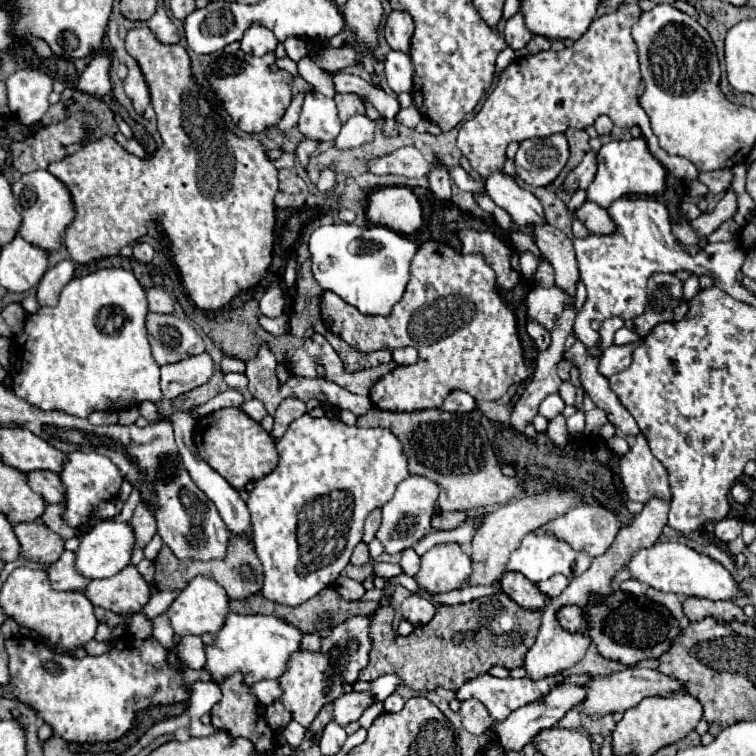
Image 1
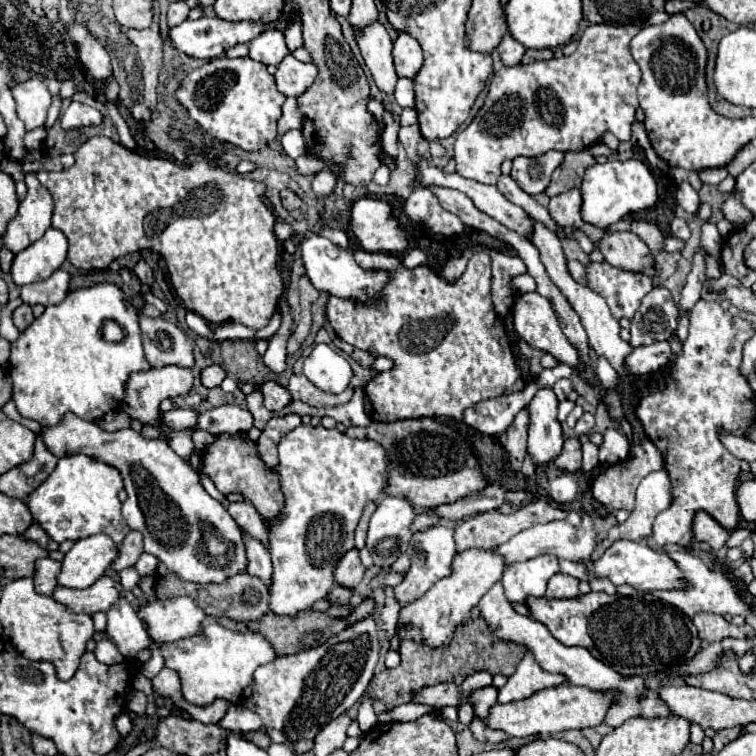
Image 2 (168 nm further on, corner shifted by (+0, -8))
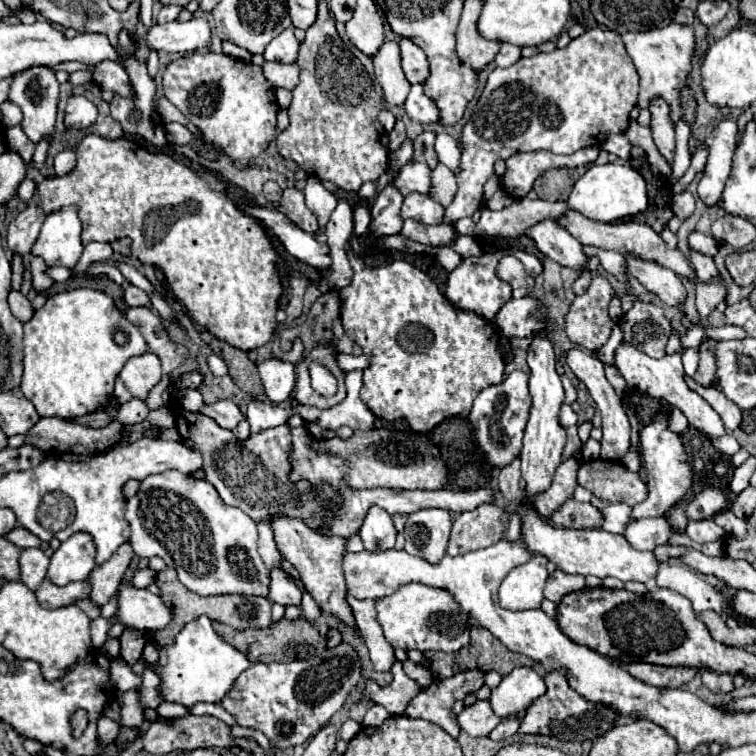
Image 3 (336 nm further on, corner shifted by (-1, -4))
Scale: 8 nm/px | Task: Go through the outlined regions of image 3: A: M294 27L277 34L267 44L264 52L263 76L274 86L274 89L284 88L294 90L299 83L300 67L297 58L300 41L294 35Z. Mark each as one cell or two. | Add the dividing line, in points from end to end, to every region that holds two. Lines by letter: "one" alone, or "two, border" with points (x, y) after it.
A: two, border (265, 61), (275, 60), (284, 63), (296, 61)

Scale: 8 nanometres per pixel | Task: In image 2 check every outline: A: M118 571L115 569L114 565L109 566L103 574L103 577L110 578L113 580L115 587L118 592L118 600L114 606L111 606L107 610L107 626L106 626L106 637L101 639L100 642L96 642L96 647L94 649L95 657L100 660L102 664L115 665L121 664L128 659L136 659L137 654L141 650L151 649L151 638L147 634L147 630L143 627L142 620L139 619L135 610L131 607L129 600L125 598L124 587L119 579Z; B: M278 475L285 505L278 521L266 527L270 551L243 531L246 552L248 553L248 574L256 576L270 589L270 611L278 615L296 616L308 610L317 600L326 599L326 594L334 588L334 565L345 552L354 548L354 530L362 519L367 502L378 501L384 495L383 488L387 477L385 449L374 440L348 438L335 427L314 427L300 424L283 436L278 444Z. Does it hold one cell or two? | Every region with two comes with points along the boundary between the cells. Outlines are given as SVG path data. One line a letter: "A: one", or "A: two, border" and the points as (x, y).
A: two, border (106, 636), (110, 638), (126, 660)
B: two, border (270, 551), (269, 554), (273, 568), (270, 588)

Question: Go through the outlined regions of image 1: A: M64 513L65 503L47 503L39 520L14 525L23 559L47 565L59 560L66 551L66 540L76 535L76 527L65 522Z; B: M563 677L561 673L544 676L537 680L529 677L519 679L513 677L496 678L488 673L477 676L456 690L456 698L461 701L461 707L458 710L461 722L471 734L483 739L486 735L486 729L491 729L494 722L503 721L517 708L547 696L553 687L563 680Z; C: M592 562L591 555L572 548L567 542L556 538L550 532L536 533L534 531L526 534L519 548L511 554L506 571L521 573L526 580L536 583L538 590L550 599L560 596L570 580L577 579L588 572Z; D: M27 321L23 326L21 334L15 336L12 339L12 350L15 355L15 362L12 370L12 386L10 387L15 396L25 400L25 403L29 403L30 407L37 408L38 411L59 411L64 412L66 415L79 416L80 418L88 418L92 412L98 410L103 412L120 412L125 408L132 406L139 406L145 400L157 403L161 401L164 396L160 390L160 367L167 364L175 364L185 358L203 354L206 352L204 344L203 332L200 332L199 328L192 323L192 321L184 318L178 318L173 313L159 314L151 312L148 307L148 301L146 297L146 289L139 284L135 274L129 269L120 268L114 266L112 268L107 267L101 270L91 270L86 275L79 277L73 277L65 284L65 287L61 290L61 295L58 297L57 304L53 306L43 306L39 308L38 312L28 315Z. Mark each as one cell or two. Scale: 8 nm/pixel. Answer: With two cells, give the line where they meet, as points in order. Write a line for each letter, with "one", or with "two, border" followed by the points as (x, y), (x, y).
A: two, border (40, 518), (52, 529), (65, 541)
B: two, border (461, 701), (469, 697), (475, 697), (484, 705), (489, 715), (495, 721)
C: two, border (569, 581), (562, 574), (555, 573), (536, 583)
D: two, border (149, 310), (145, 316), (145, 329), (152, 358), (159, 367)

